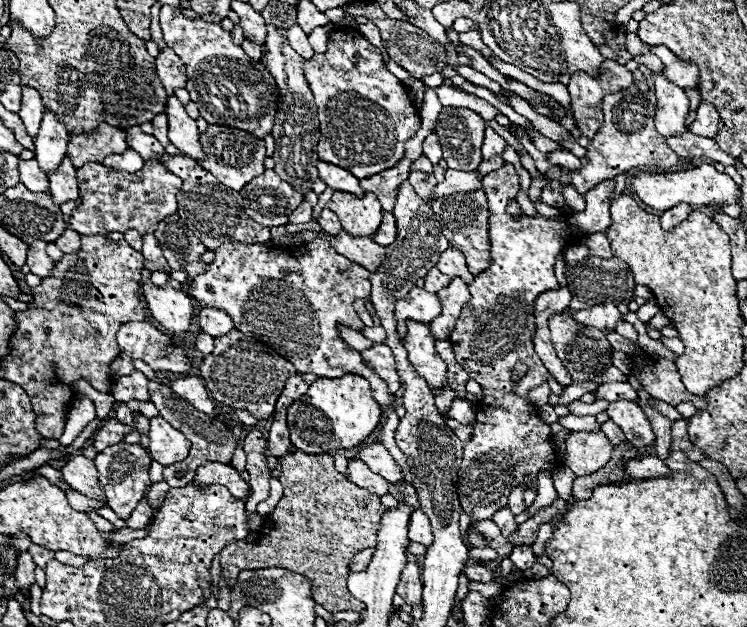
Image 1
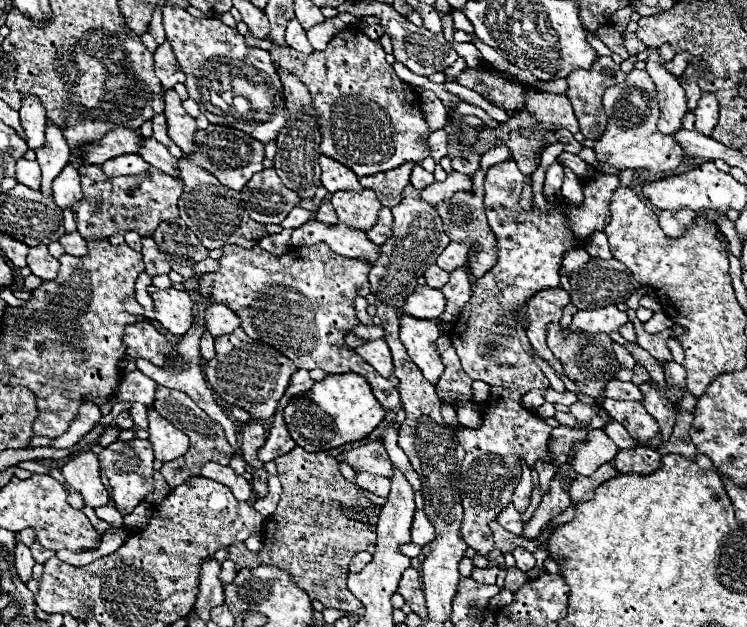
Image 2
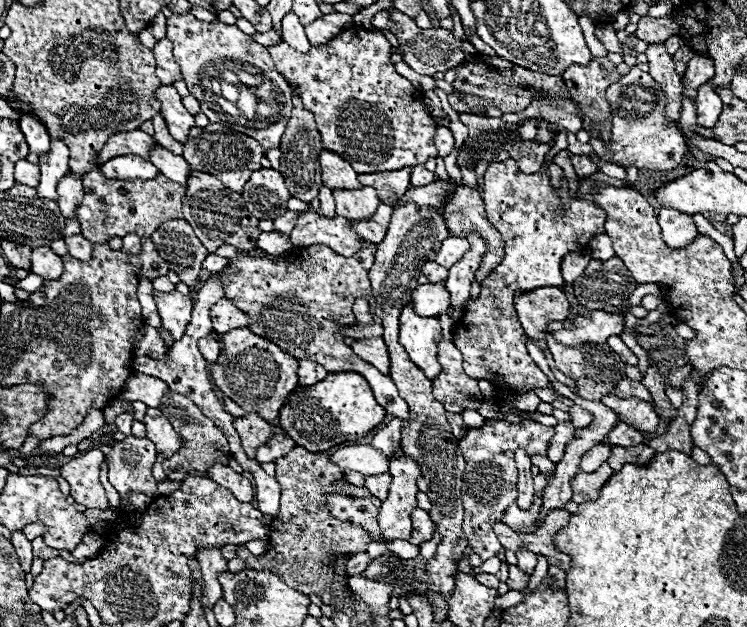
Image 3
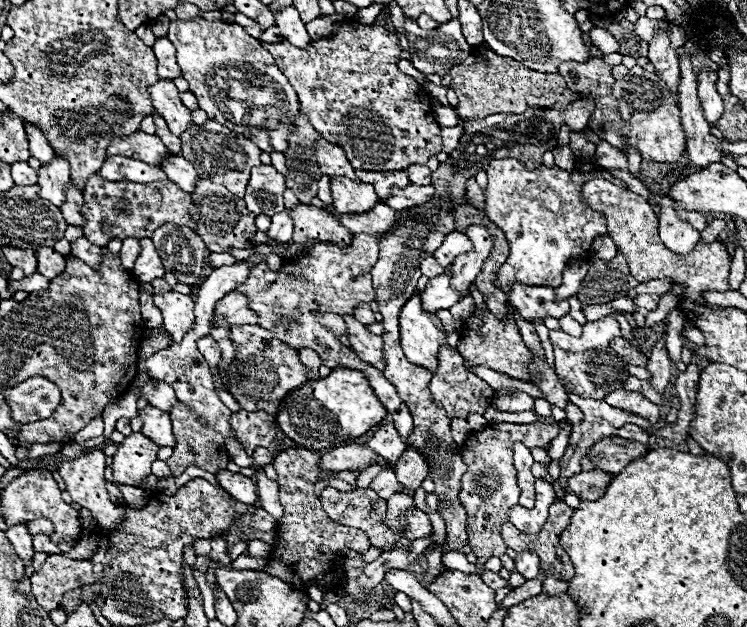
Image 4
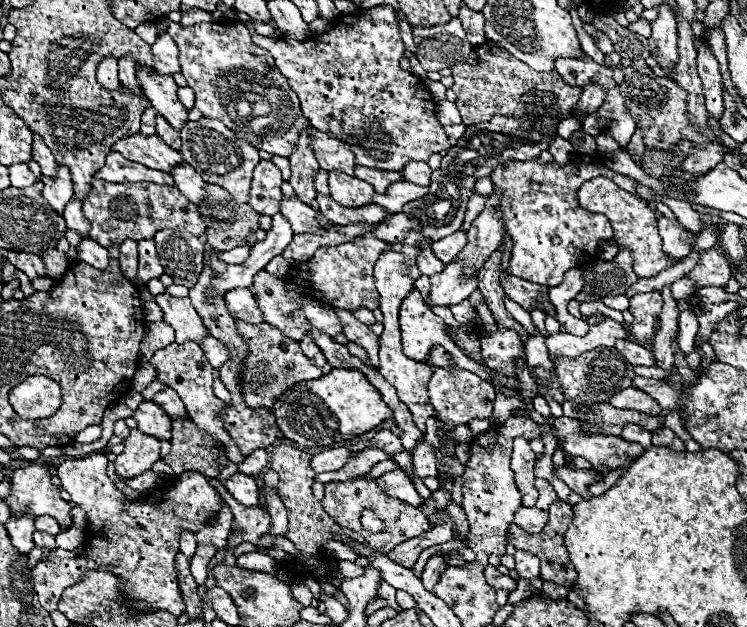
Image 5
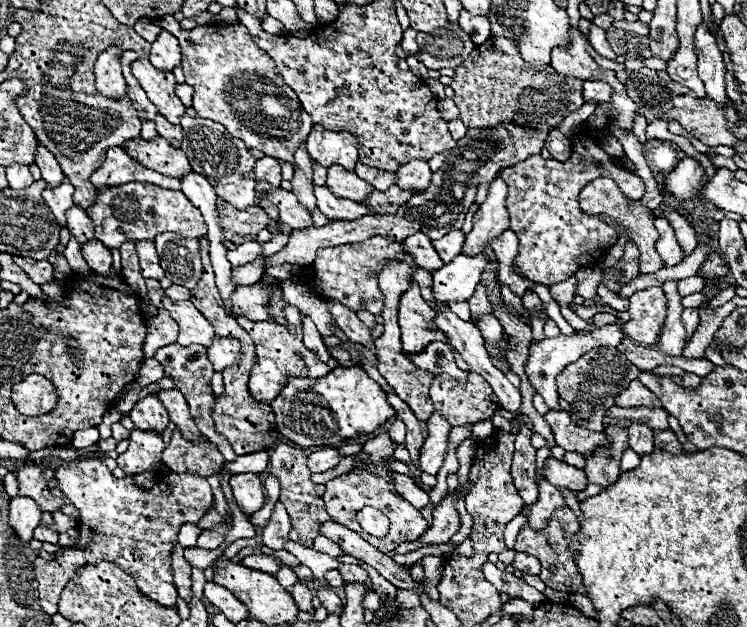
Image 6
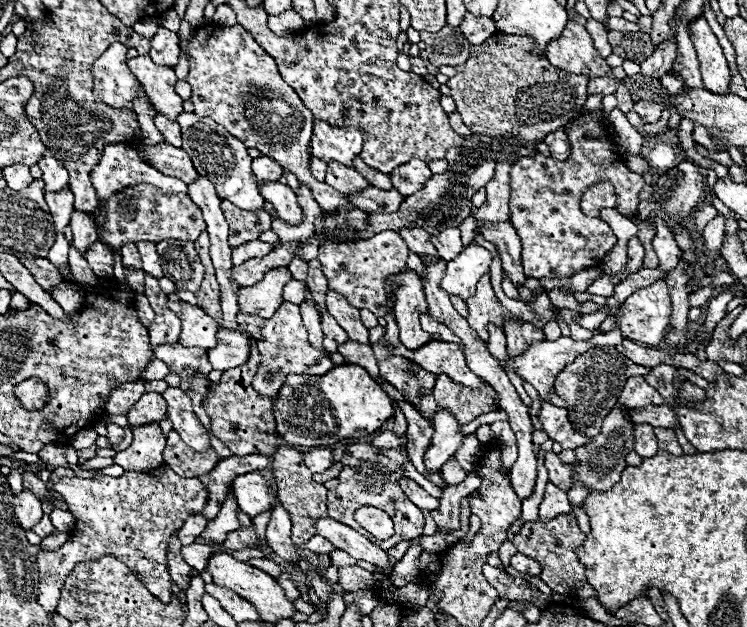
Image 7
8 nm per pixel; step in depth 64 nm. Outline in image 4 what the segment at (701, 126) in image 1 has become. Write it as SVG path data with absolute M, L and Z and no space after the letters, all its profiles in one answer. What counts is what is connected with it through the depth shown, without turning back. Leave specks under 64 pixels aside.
M702 70L698 74L698 96L704 108L704 116L710 124L714 124L722 112L724 112L724 104L722 98L716 90L716 82L718 82L718 72L716 70Z

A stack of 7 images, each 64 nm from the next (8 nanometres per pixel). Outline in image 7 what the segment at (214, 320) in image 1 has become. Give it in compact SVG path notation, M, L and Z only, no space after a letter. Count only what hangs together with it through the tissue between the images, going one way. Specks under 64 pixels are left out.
M286 266L268 270L264 280L260 280L254 286L238 290L240 310L242 312L250 312L250 314L260 316L260 318L274 316L276 308L280 308L280 304L284 302L282 288L290 280L292 280L292 274L288 272Z

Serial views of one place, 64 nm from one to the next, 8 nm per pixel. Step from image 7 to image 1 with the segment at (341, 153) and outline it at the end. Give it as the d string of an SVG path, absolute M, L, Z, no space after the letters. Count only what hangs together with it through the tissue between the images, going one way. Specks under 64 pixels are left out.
M318 160L318 172L328 188L340 190L340 192L352 192L356 196L364 196L364 190L360 188L358 178L352 176L352 172L344 170L336 164L328 164L324 160Z

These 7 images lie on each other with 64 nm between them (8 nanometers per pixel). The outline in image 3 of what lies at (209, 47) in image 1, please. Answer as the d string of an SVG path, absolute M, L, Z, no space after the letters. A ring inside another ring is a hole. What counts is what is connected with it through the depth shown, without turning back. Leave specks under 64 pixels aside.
M172 14L168 18L168 40L174 44L174 60L182 68L182 76L188 84L188 90L192 96L198 98L202 112L210 118L210 122L220 122L224 126L230 126L246 136L252 136L260 142L264 150L280 148L280 140L284 134L284 128L292 114L292 88L286 82L286 78L274 68L274 62L264 46L252 40L252 36L244 34L238 26L228 26L222 22L202 22L194 18L192 14ZM226 72L232 72L232 78L226 76ZM242 72L252 74L264 74L264 90L256 94L258 102L266 104L272 110L272 116L262 118L248 118L242 112L238 112L236 102L222 96L222 88L226 82L240 84ZM274 98L274 100L272 100ZM270 100L274 104L270 104Z

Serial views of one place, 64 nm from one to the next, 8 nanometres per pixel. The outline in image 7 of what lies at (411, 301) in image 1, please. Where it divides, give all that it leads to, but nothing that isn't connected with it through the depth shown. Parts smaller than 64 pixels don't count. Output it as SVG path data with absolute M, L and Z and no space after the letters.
M470 244L454 260L446 264L446 272L442 276L440 286L448 294L456 294L462 300L466 300L474 296L476 284L490 270L490 264L492 252L478 244Z

